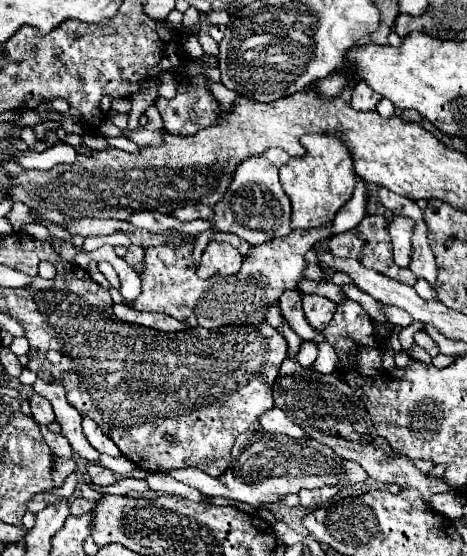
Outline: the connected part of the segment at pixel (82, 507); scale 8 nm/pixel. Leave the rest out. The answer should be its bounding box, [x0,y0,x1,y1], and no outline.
[70,496,96,516]

